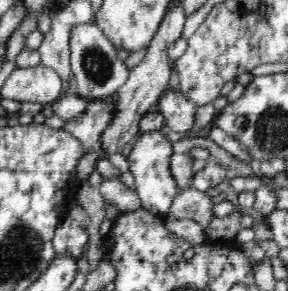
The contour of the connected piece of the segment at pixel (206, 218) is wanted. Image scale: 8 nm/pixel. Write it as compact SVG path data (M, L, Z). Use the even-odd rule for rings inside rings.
M195 188L179 190L173 198L170 214L177 219L192 219L205 225L214 218L214 204L211 198Z

